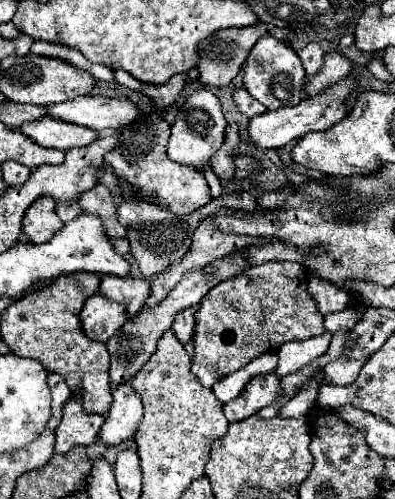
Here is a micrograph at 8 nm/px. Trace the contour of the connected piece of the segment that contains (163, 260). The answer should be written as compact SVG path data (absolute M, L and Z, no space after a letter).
M242 191L239 194L231 194L226 197L218 196L212 202L208 202L206 206L202 206L200 210L196 210L192 214L186 214L186 216L176 216L170 210L164 210L164 208L148 204L148 202L124 202L124 200L118 202L116 214L120 218L120 224L128 228L130 250L132 250L132 256L136 258L136 262L140 264L142 276L144 278L154 278L156 274L166 270L176 260L182 260L182 256L190 250L192 234L198 228L200 220L206 218L208 214L216 212L220 206L252 212L256 208L256 201L248 191Z

